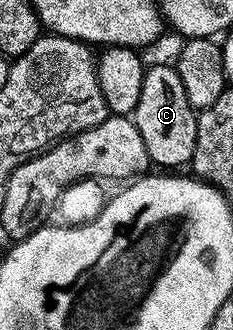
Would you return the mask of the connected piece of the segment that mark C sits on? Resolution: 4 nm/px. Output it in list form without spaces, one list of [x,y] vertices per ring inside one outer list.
[[[170,63],[168,64],[155,64],[146,69],[143,73],[143,81],[141,82],[141,98],[137,98],[137,106],[135,107],[135,111],[133,113],[133,119],[135,125],[137,126],[137,130],[141,134],[141,142],[145,142],[145,150],[149,154],[149,158],[151,159],[152,165],[158,166],[160,164],[160,169],[163,170],[183,170],[188,167],[191,163],[191,159],[193,158],[193,150],[195,149],[195,143],[197,142],[197,112],[196,109],[191,107],[191,103],[189,102],[189,98],[185,98],[185,86],[181,86],[181,78],[177,74],[177,70]]]

